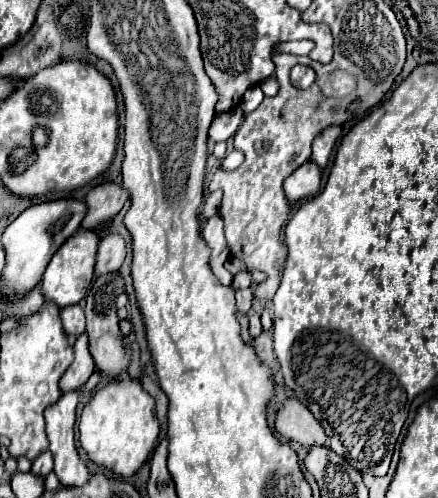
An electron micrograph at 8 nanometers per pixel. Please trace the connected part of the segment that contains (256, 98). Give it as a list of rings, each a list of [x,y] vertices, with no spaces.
[[[250,87],[250,91],[246,91],[244,99],[242,99],[242,111],[254,111],[264,99],[264,93],[260,87]]]

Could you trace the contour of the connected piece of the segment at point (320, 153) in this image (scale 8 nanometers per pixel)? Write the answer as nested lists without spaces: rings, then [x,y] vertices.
[[[328,127],[314,139],[314,143],[312,143],[312,161],[318,163],[318,167],[326,167],[326,163],[330,159],[330,153],[332,153],[340,133],[342,133],[340,127]]]

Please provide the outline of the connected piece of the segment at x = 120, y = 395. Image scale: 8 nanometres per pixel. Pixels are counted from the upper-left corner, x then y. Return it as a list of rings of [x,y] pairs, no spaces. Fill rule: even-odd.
[[[130,377],[112,379],[98,389],[82,409],[78,427],[80,445],[94,463],[128,477],[136,473],[154,451],[156,437],[160,433],[160,423],[154,411],[154,399],[142,389],[140,381]]]

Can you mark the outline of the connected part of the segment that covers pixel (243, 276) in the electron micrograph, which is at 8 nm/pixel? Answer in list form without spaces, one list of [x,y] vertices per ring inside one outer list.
[[[240,271],[233,277],[232,288],[237,291],[240,289],[250,288],[252,285],[251,276],[244,271]]]

